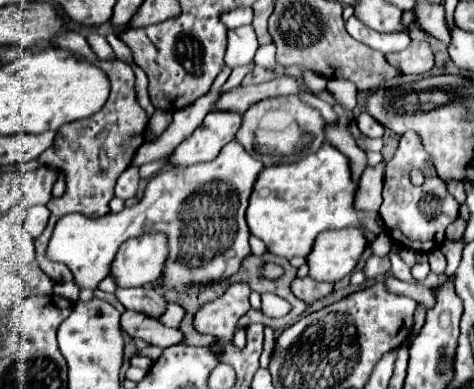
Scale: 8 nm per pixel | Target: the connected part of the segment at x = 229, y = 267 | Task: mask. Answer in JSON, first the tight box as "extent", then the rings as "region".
{"extent":[47,141,263,293],"region":[[[231,141],[209,163],[197,163],[187,169],[167,169],[167,171],[161,171],[155,177],[151,177],[143,191],[143,197],[133,207],[125,207],[119,213],[107,213],[99,219],[89,219],[89,217],[83,217],[81,213],[65,215],[55,225],[53,237],[47,245],[47,259],[65,263],[73,273],[73,281],[81,289],[85,289],[85,287],[95,289],[97,283],[109,275],[109,263],[113,261],[113,257],[123,241],[141,237],[147,233],[163,233],[163,235],[167,235],[169,257],[165,261],[163,273],[159,277],[159,285],[165,291],[181,291],[183,293],[183,291],[189,291],[191,287],[203,287],[209,283],[223,281],[241,269],[243,257],[251,255],[245,209],[247,209],[247,201],[249,201],[253,183],[261,169],[263,169],[261,161],[253,159],[243,149],[241,143]]]}

